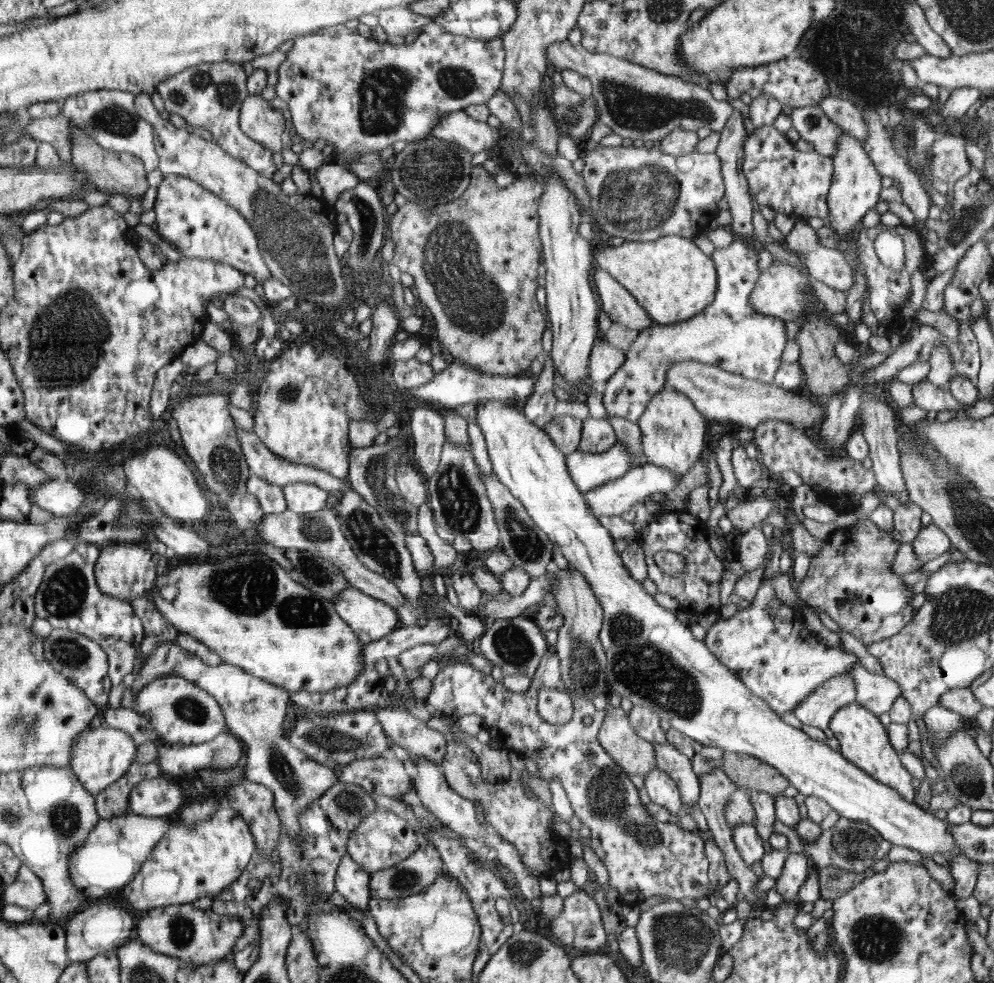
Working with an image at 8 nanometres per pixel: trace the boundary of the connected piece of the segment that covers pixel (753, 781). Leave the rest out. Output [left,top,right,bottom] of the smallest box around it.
[723,751,790,797]

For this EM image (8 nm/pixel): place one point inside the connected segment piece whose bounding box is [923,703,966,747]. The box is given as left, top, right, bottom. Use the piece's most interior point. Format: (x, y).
(941, 723)

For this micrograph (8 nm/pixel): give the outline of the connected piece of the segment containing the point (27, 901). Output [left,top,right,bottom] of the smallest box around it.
[1,865,46,914]

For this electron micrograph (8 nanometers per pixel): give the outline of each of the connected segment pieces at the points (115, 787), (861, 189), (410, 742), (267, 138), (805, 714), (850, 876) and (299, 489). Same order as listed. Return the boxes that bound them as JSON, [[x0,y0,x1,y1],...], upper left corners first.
[[95,761,160,819],[826,131,882,241],[374,705,449,764],[239,95,284,152],[793,674,856,734],[816,866,864,901],[282,481,330,514]]

